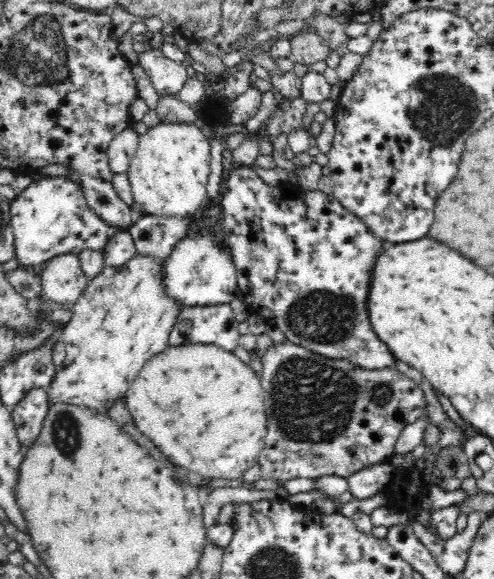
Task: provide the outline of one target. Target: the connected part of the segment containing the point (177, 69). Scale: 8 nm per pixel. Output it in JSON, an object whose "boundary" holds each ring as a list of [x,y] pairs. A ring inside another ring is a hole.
{"boundary":[[[146,49],[138,52],[137,58],[137,65],[144,69],[159,94],[178,94],[188,78],[187,68],[180,62],[166,58],[161,49]]]}

